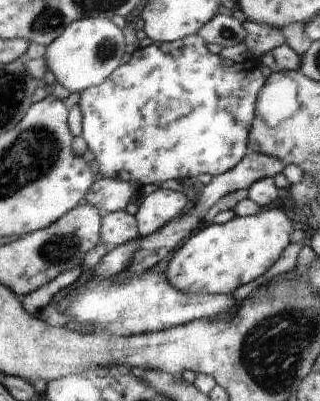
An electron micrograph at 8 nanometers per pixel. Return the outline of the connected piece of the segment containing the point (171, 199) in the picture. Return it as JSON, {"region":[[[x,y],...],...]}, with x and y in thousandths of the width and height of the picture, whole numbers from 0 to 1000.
{"region":[[[497,466],[469,486],[450,486],[441,514],[419,536],[431,581],[444,591],[497,576],[519,556],[569,539],[584,511],[584,486]]]}

